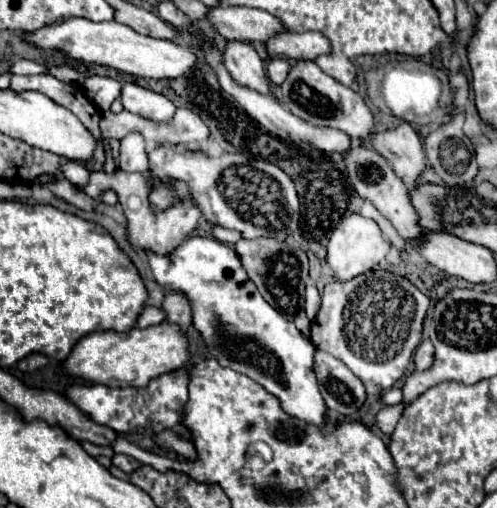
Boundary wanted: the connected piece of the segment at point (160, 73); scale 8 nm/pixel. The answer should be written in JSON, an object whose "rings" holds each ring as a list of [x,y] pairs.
{"rings":[[[75,17],[75,19],[67,19],[55,25],[47,25],[39,31],[27,33],[27,41],[43,49],[61,49],[77,61],[113,67],[117,71],[123,71],[135,77],[145,77],[145,79],[177,79],[177,77],[185,77],[185,73],[193,73],[193,69],[199,69],[199,59],[191,49],[175,41],[141,35],[117,21],[95,23],[89,19]]]}

